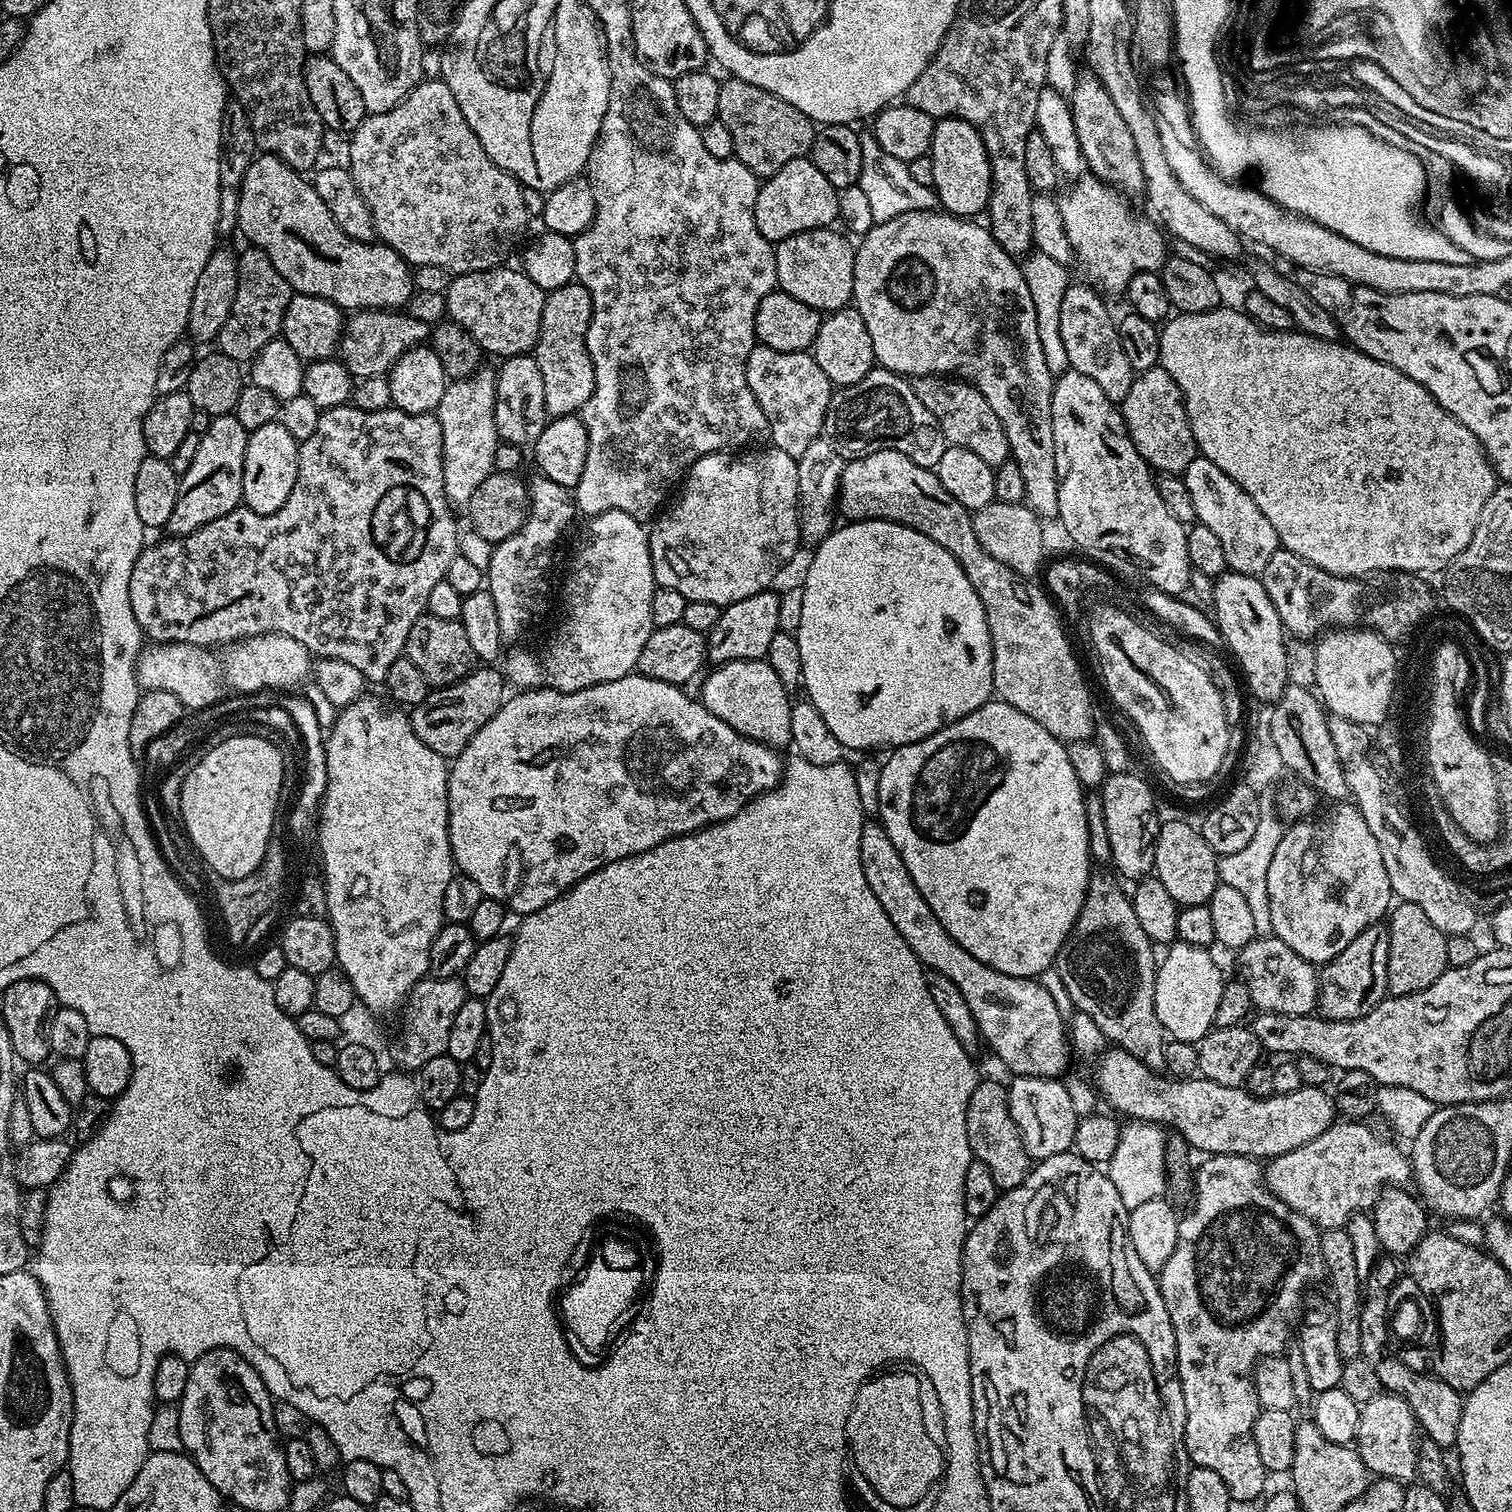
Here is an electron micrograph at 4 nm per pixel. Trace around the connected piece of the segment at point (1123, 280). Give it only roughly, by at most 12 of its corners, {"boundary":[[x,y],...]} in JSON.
{"boundary":[[1097,176],[1059,197],[1083,279],[1109,297],[1164,267],[1155,219]]}

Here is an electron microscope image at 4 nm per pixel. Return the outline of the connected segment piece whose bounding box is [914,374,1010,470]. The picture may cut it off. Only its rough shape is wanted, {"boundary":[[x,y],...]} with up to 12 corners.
{"boundary":[[917,376],[951,446],[993,470],[1010,458],[998,414],[974,385]]}

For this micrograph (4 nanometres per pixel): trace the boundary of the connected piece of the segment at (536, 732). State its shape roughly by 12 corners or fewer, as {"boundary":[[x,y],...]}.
{"boundary":[[633,674],[505,699],[448,770],[509,913],[738,814],[777,749]]}

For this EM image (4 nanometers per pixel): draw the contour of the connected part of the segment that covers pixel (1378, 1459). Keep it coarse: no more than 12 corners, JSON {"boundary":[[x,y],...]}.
{"boundary":[[1384,1390],[1360,1405],[1354,1447],[1373,1477],[1415,1481],[1418,1425]]}

